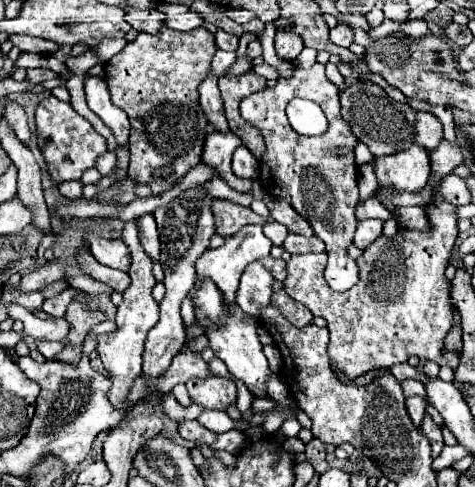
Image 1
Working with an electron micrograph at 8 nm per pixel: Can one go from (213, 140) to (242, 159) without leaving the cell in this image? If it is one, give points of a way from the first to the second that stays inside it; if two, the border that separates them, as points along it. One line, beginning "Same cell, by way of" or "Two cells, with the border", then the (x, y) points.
Two cells, with the border (244, 145), (237, 148), (233, 154), (232, 171), (239, 178), (252, 180)

